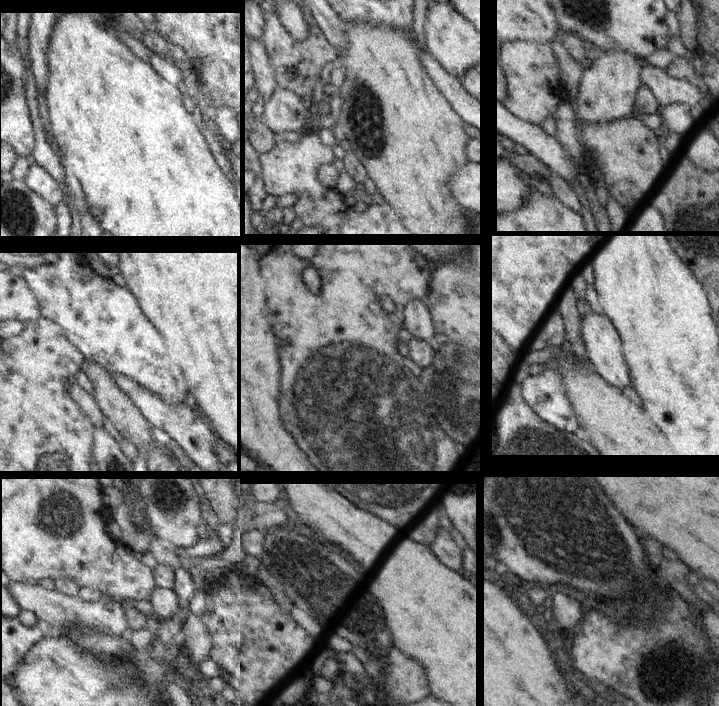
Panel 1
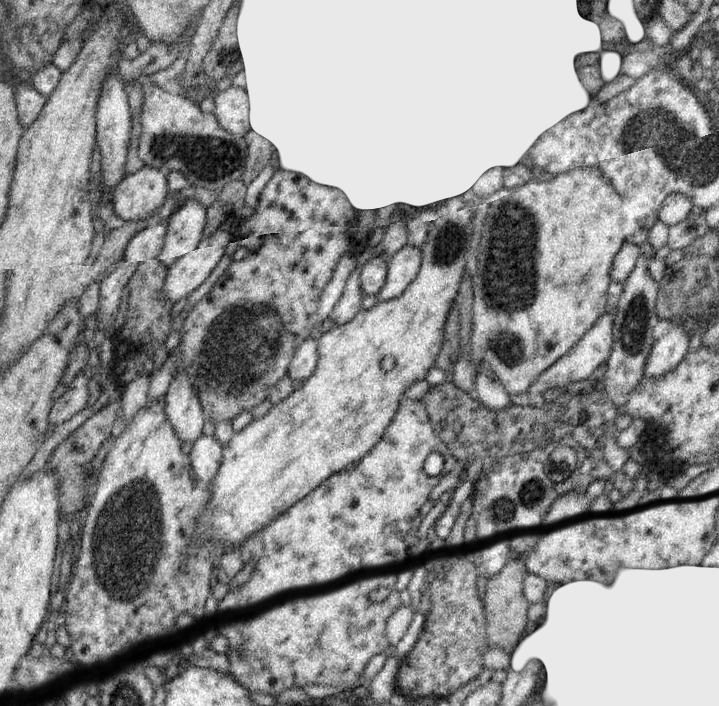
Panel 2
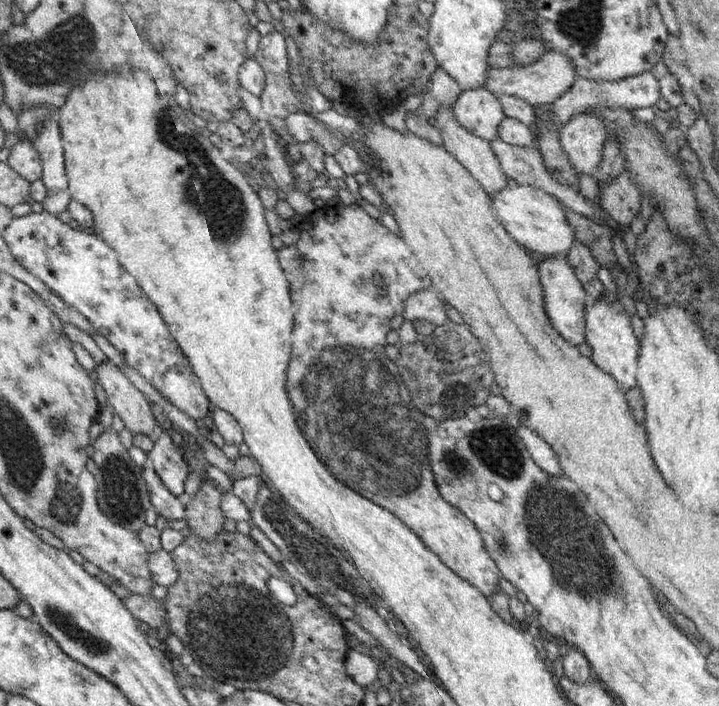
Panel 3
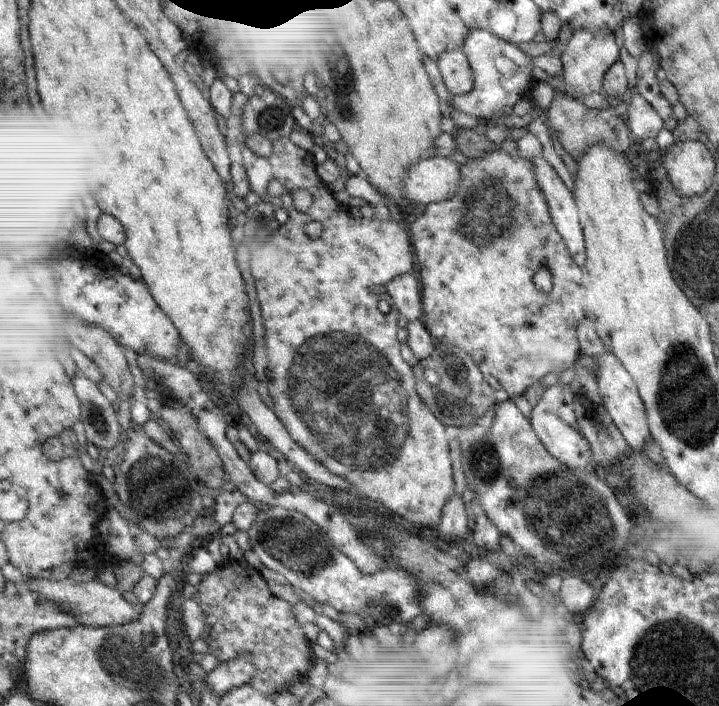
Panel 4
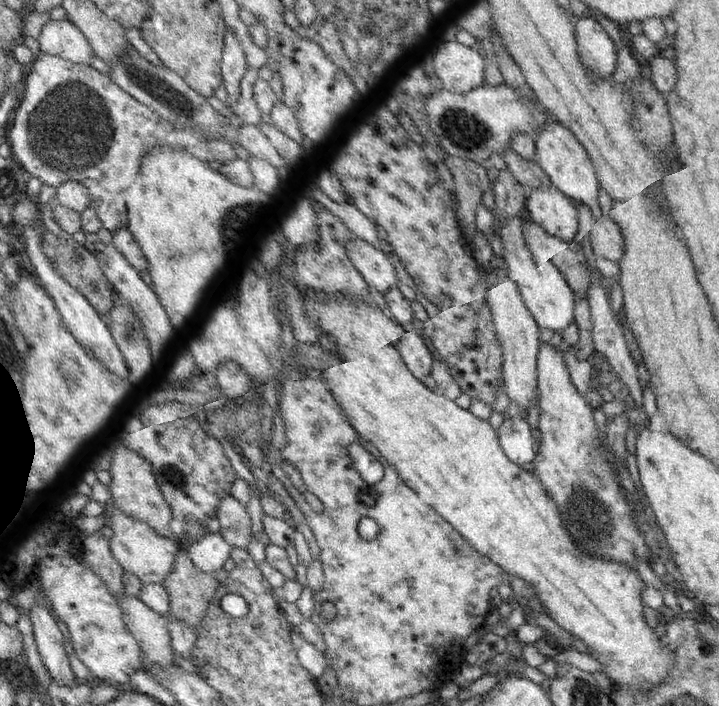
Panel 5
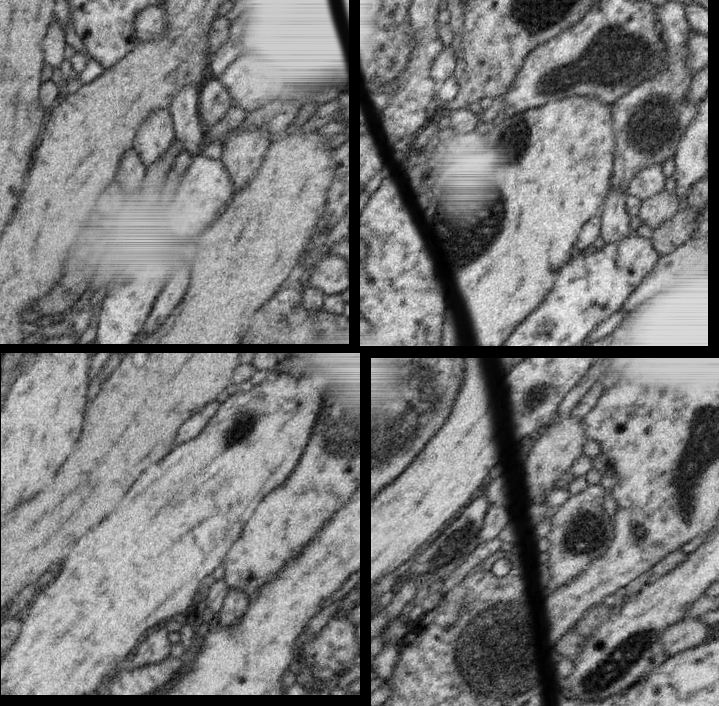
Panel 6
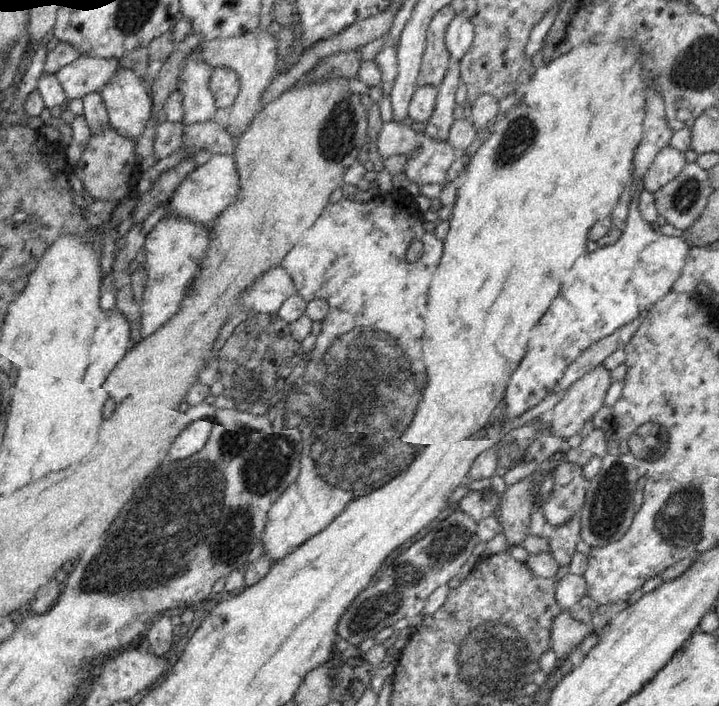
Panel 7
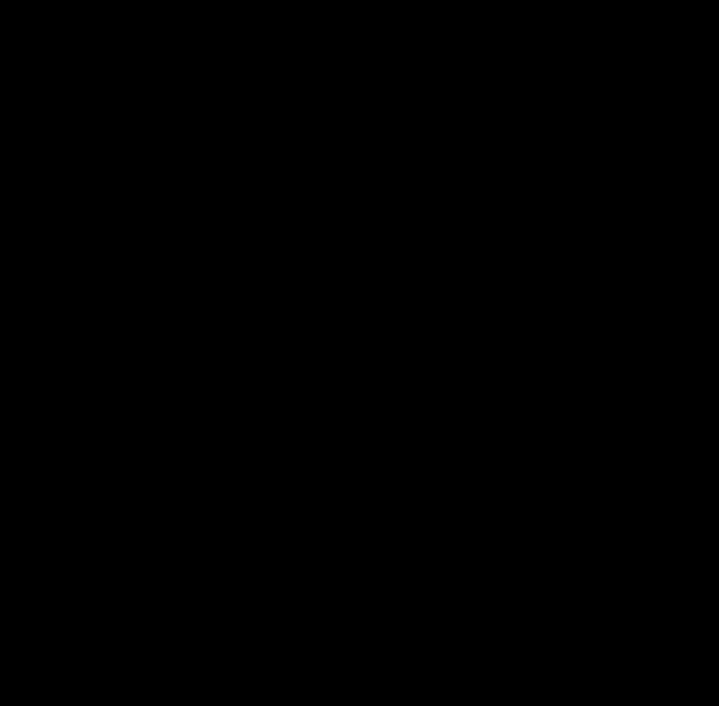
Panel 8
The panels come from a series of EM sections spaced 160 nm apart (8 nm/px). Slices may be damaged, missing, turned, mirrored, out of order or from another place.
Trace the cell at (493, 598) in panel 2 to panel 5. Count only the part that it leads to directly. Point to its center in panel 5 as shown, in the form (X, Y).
(188, 588)

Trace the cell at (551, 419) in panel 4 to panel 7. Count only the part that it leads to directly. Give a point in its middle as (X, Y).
(194, 438)

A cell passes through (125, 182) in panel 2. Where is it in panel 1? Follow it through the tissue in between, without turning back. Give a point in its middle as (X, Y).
(607, 88)

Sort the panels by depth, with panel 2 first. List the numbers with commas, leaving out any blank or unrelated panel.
2, 5, 6, 3, 7, 1, 4

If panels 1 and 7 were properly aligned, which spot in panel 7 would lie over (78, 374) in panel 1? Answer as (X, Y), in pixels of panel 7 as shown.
(627, 351)

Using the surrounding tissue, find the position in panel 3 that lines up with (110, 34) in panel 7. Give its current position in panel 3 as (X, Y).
(603, 50)

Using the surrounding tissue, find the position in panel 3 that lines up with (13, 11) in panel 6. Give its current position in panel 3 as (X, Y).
(713, 33)

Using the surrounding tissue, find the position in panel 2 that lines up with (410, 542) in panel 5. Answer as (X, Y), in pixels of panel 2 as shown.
(306, 556)

